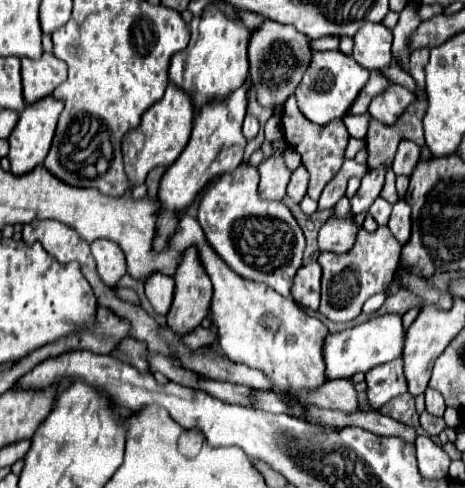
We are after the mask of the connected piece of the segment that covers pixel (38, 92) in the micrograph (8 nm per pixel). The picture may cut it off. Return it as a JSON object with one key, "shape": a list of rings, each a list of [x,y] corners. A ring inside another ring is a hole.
{"shape":[[[43,52],[41,58],[21,58],[21,78],[23,78],[23,98],[27,104],[49,96],[65,78],[67,64],[51,52]]]}

